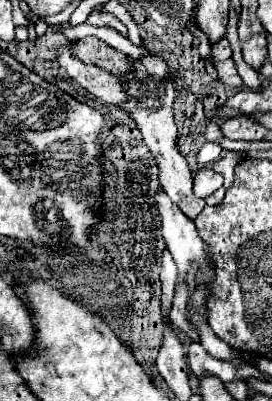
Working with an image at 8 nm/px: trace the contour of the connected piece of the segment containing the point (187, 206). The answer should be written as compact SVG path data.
M147 54L141 62L135 62L135 70L137 70L137 78L135 78L135 82L131 82L127 86L129 100L123 104L123 108L129 110L131 120L137 124L139 132L143 134L145 144L149 146L153 158L157 160L161 188L167 190L167 196L181 208L181 212L187 218L193 220L205 208L205 200L195 198L189 166L187 166L185 158L179 154L179 150L177 150L177 126L173 122L175 90L173 90L173 82L169 78L169 72L167 72L167 62L163 58L159 58L159 56Z

